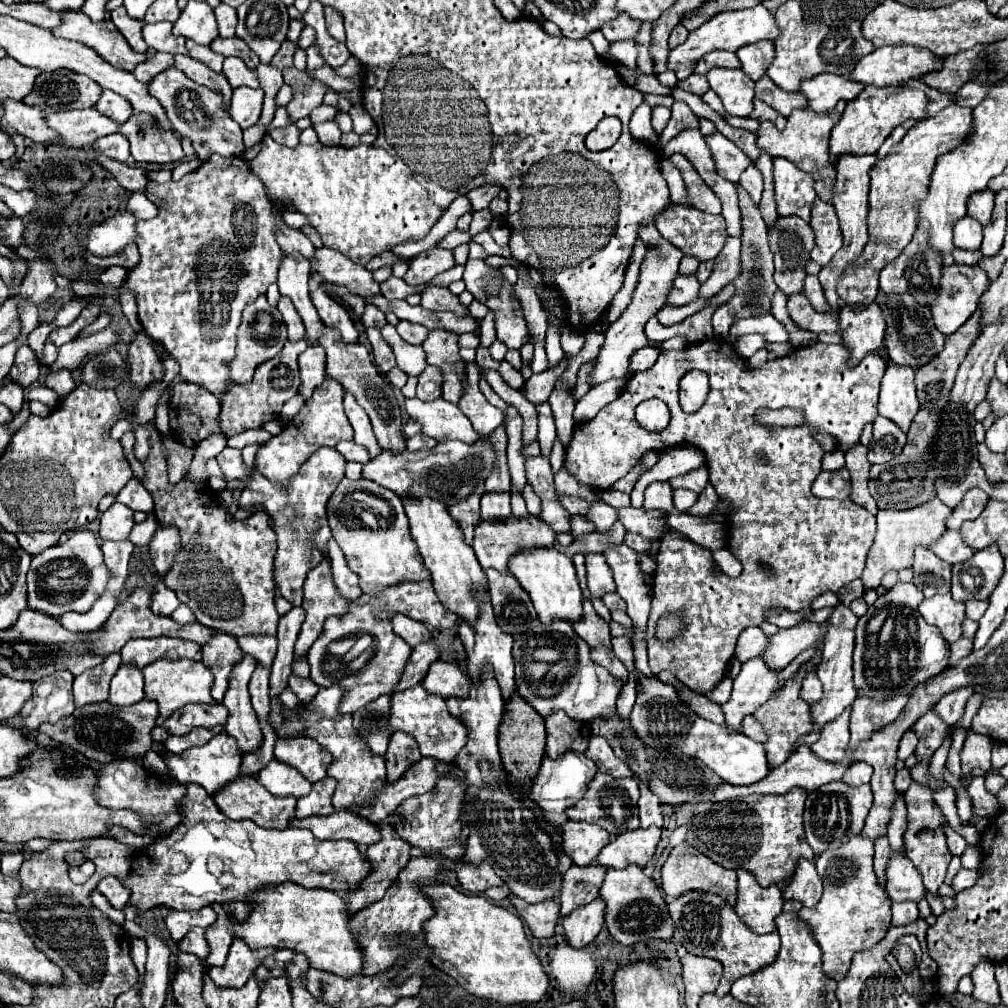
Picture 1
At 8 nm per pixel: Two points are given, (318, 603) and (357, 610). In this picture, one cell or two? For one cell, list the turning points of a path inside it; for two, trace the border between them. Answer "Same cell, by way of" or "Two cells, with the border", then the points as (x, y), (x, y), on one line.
Two cells, with the border (307, 656), (310, 647), (323, 634), (326, 619), (331, 618), (331, 616), (347, 614), (348, 600)

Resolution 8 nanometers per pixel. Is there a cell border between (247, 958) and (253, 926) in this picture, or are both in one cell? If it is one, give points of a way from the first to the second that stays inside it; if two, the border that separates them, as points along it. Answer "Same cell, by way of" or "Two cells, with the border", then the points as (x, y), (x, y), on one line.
Two cells, with the border (235, 938), (241, 939), (242, 941), (244, 941), (244, 943), (248, 944), (248, 947), (251, 947), (252, 949), (273, 947), (277, 950)

